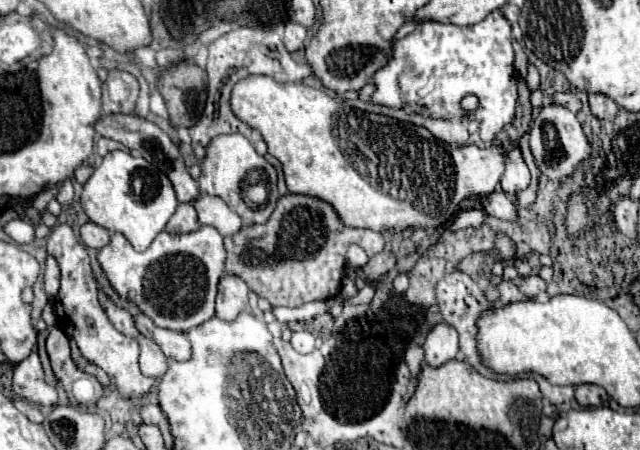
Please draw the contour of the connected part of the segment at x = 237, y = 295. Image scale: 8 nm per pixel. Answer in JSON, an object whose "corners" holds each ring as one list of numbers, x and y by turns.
{"corners":[[222,274,218,284,218,298,216,298,216,316,222,320,234,320,248,300,248,286,236,274]]}

